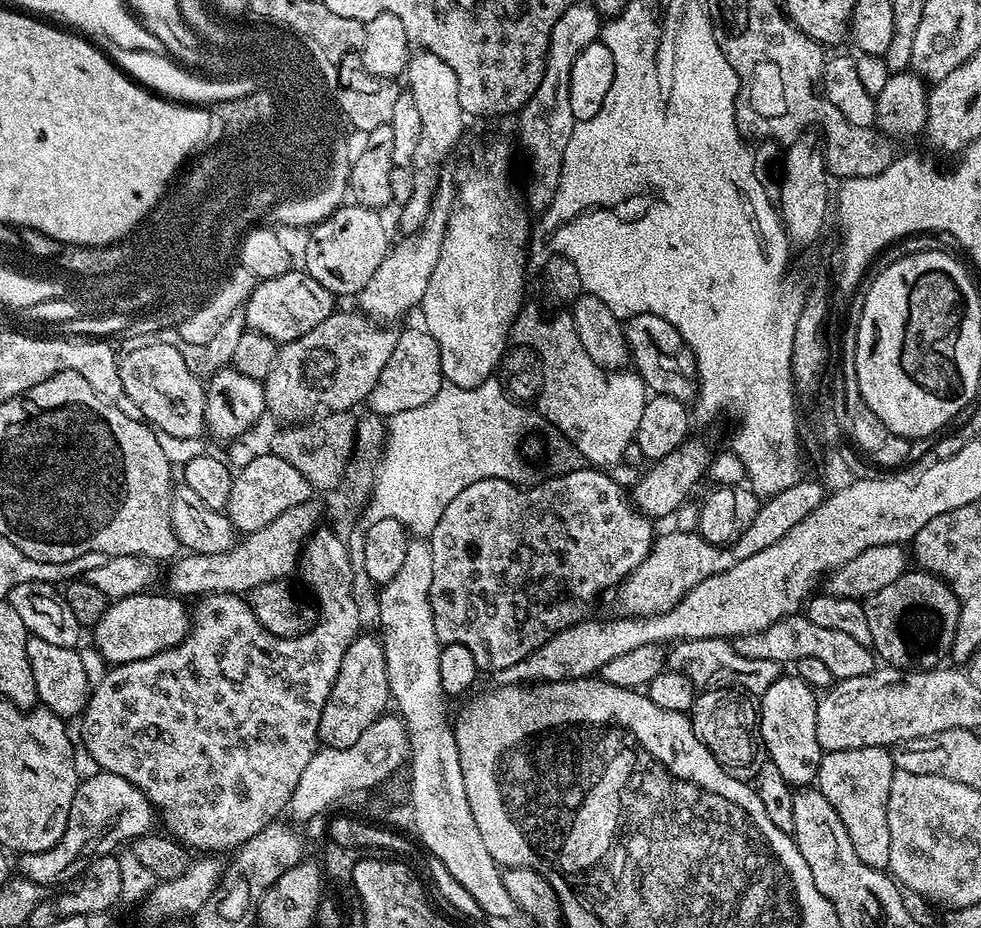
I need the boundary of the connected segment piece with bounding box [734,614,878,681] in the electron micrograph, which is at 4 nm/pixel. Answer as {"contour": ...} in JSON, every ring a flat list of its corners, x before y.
{"contour":[[806,614,787,616,766,630,735,637,736,652,746,658,766,658,770,662,778,662,782,666,791,665,798,658,819,658,826,666,830,666,830,674,837,681,846,678,862,678,862,674,870,674,877,667,878,660,873,649,867,644,850,638,850,634,841,634,839,630,829,630,810,622]]}

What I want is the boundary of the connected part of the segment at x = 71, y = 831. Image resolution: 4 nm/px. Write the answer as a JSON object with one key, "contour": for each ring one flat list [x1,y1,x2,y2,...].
{"contour":[[98,771,94,778,86,778,77,784,76,797,62,838,58,838,58,842,50,850,23,853,19,857,20,864,18,860,19,875,41,886,60,884,63,880,75,881,83,873,85,861,97,851,95,848,99,846,100,839,107,834,108,819,111,816,116,816,117,838,125,842,131,842,137,836,149,835,153,831,152,823,155,825,158,820,152,804,146,794,138,790,138,786,126,782,126,778,118,774]]}

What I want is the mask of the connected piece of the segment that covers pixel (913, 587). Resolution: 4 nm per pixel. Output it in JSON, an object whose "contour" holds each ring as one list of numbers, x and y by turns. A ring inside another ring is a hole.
{"contour":[[903,572,898,582,890,582,878,594,867,597,863,605,866,623,870,625,871,647,885,665,927,670,949,659,960,621,960,603,951,586,933,572]]}

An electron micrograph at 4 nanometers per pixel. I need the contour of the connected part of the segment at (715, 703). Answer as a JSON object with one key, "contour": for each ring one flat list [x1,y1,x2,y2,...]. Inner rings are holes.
{"contour":[[710,688,697,695,690,713,694,734,714,754,714,758,734,778,755,781,760,767,766,762,766,753,757,705,751,695,738,688]]}

